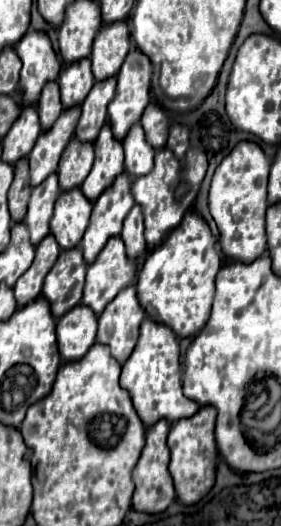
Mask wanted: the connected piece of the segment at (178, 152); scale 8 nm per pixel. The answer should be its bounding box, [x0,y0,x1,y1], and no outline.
[166,124,188,160]

